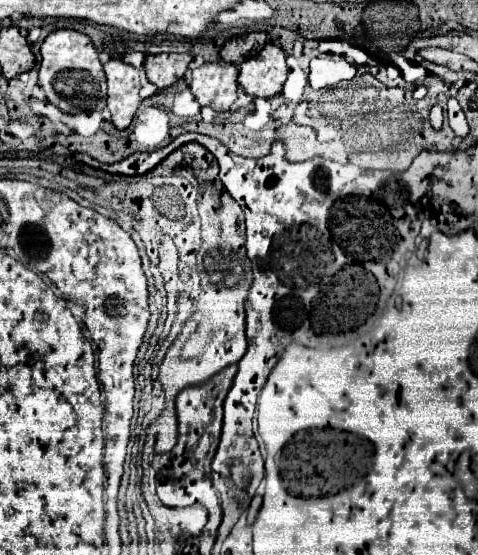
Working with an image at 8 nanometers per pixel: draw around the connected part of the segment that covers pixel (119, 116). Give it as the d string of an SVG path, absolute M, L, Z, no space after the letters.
M108 60L104 72L108 80L108 110L112 112L112 124L118 130L126 130L140 104L140 72L122 60Z

